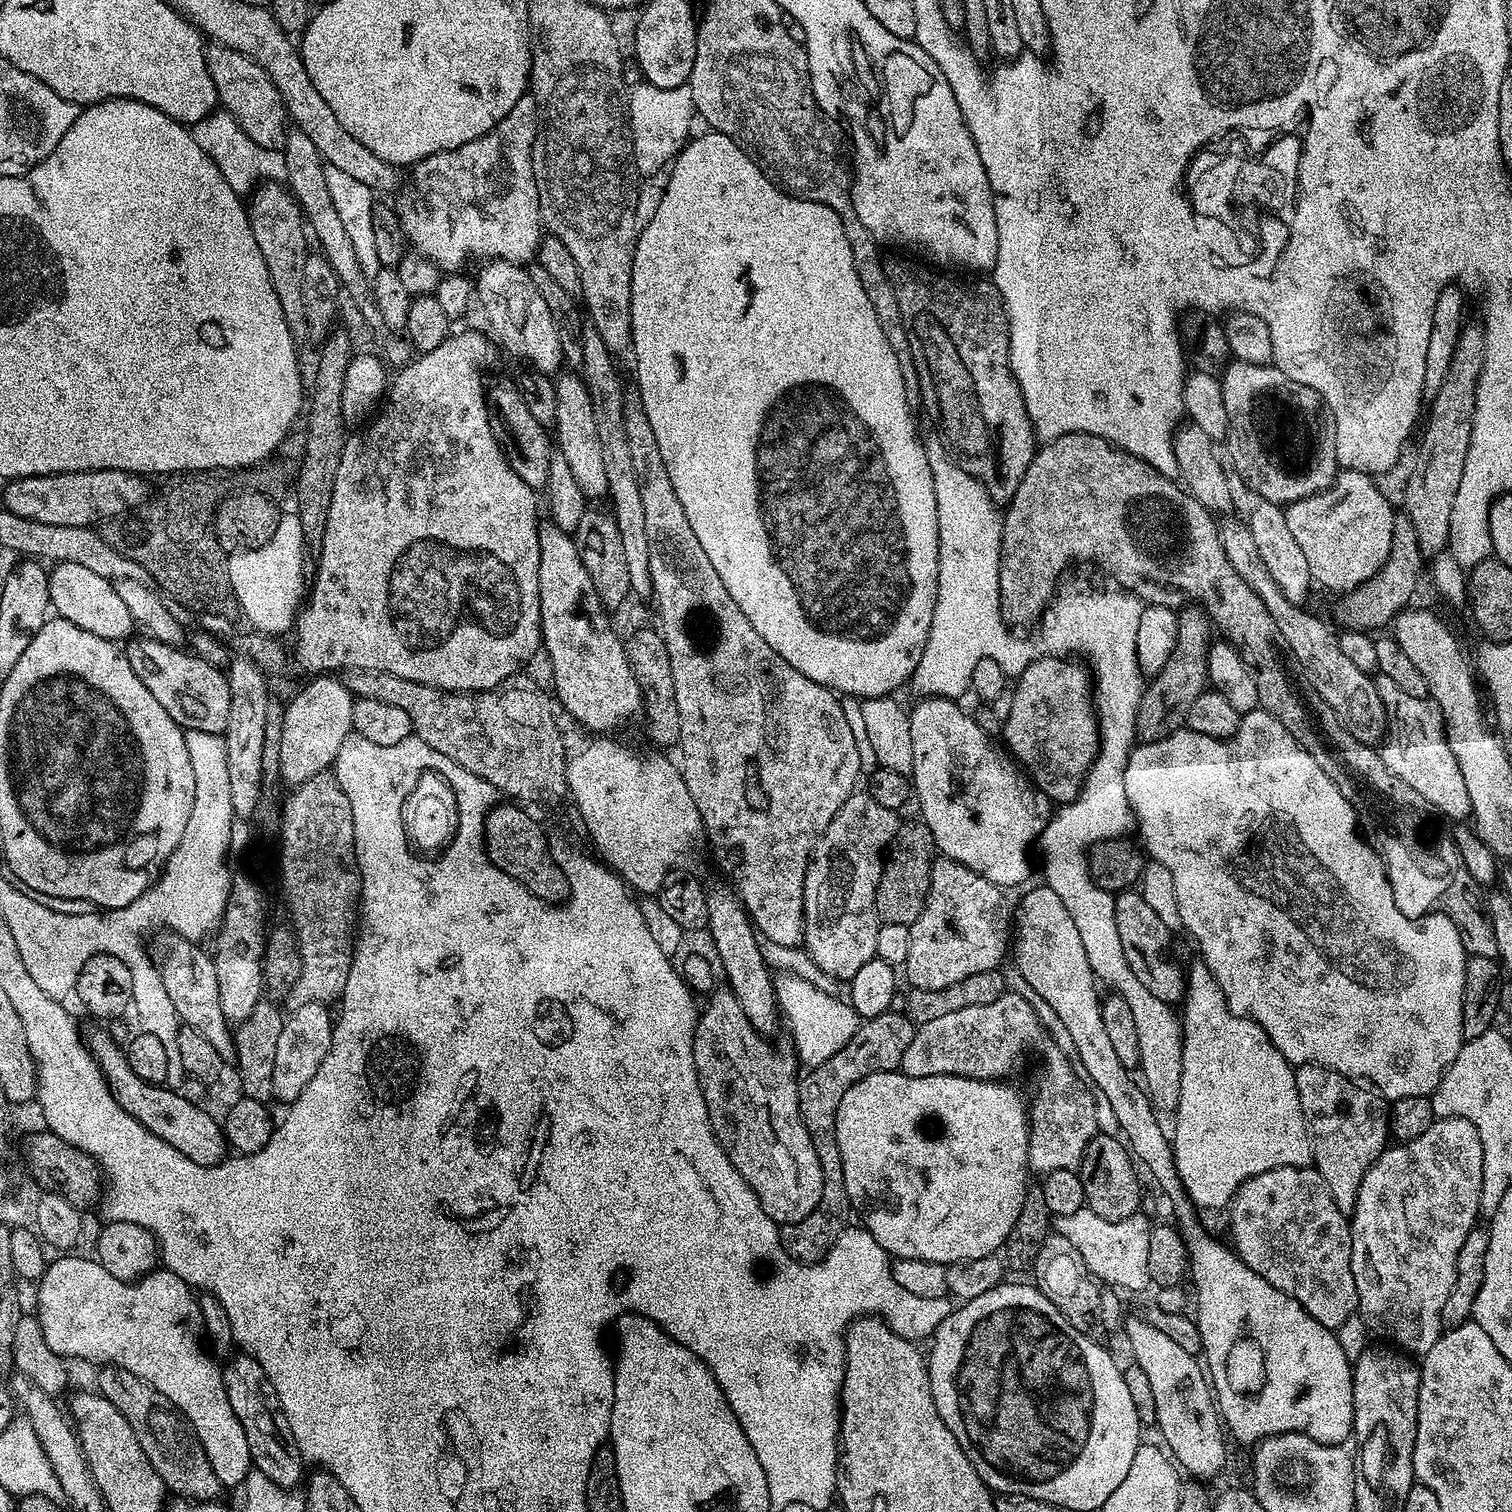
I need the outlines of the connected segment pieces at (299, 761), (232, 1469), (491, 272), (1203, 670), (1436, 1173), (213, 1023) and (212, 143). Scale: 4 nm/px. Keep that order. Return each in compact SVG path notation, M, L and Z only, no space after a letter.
M320 674L309 680L312 681L292 701L284 704L280 779L288 786L301 784L314 778L314 774L329 771L336 764L336 755L342 742L353 735L354 697L343 679L332 674Z
M76 1254L57 1255L60 1257L49 1263L38 1282L40 1289L36 1292L34 1312L42 1326L42 1335L46 1337L46 1346L65 1358L77 1356L95 1366L125 1368L130 1374L142 1378L142 1382L154 1386L154 1390L165 1396L188 1421L206 1450L206 1458L210 1458L210 1466L220 1484L225 1489L239 1489L248 1473L253 1471L250 1445L246 1443L242 1422L238 1422L230 1407L230 1398L226 1398L221 1365L206 1351L197 1293L178 1278L178 1274L167 1270L153 1270L135 1282L119 1280L95 1259L72 1255Z
M489 259L485 263L484 269L477 276L474 276L474 296L484 307L484 316L488 319L488 324L492 327L491 335L500 339L500 344L512 356L517 356L520 360L526 360L531 369L545 374L556 374L561 371L564 364L562 346L558 343L558 330L554 330L554 321L550 319L550 309L542 299L542 294L538 294L534 282L530 282L530 274L527 267L519 264L511 264L505 260Z
M1185 606L1178 612L1178 638L1166 666L1147 681L1138 706L1136 734L1141 741L1151 742L1166 738L1185 727L1190 706L1209 687L1208 683L1208 628L1207 612L1199 606Z
M1462 1117L1437 1118L1426 1130L1426 1134L1418 1134L1418 1138L1405 1140L1389 1146L1366 1170L1362 1182L1356 1191L1356 1204L1350 1213L1350 1227L1352 1230L1352 1241L1350 1242L1350 1270L1354 1270L1354 1286L1358 1290L1358 1302L1356 1307L1359 1316L1364 1319L1364 1324L1368 1327L1369 1333L1373 1337L1381 1336L1381 1341L1403 1350L1405 1353L1423 1354L1438 1342L1440 1333L1445 1331L1442 1323L1442 1306L1446 1306L1446 1298L1450 1298L1450 1289L1454 1287L1456 1277L1456 1263L1458 1262L1458 1250L1462 1250L1462 1242L1466 1242L1466 1234L1470 1234L1472 1228L1477 1227L1481 1219L1480 1199L1482 1198L1482 1174L1483 1174L1483 1150L1479 1132L1472 1122L1468 1122Z
M164 934L160 944L164 947L164 961L159 961L160 977L174 1002L174 1010L180 1015L181 1025L198 1030L225 1062L232 1062L238 1056L238 1044L226 1014L222 1014L222 1002L218 998L218 980L214 974L214 962L209 953L200 949L199 943L183 940L175 934Z
M217 110L206 118L202 118L197 124L190 128L194 142L206 150L206 158L222 170L222 180L227 182L230 190L241 194L248 194L253 191L261 182L272 182L278 176L278 152L275 148L263 148L238 126L238 122L229 112Z

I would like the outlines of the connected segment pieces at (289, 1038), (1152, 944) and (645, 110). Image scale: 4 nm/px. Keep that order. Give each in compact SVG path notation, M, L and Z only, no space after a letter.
M304 1003L293 1009L286 1017L281 1037L278 1038L277 1052L274 1054L273 1099L289 1104L297 1100L310 1079L317 1076L318 1068L326 1054L330 1052L333 1038L333 1017L330 1018L329 1007L320 1003Z
M1125 890L1116 896L1116 917L1118 918L1118 938L1122 938L1122 951L1126 953L1126 962L1129 963L1130 970L1134 972L1135 977L1139 979L1140 982L1150 990L1151 994L1154 994L1155 998L1161 1000L1162 1003L1169 1004L1171 1006L1176 1006L1183 1001L1186 995L1186 972L1179 968L1174 961L1168 960L1168 947L1172 944L1172 936L1174 936L1173 929L1166 926L1166 922L1162 922L1162 918L1158 918L1158 914L1154 914L1153 908L1146 903L1146 898L1140 895L1139 891L1136 890Z
M642 82L638 86L631 88L631 90L627 93L626 107L628 109L628 131L630 133L630 147L632 150L632 159L636 162L637 173L639 173L641 177L652 176L656 171L659 170L659 168L667 169L669 165L671 165L672 161L680 155L681 150L684 149L684 145L687 144L690 139L690 133L688 133L688 131L690 131L692 128L692 116L694 120L694 109L692 106L692 95L690 94L690 90L687 86L683 88L659 88L653 84L645 84Z

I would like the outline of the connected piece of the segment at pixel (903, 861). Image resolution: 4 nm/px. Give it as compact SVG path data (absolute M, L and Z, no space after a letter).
M916 818L911 822L901 823L884 857L884 869L876 891L876 915L883 923L898 922L911 926L918 914L922 914L926 894L930 890L935 848L932 831L924 825L923 819Z

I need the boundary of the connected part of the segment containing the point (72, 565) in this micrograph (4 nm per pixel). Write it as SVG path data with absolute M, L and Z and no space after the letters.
M66 562L49 571L48 585L51 607L59 619L74 622L74 626L82 626L82 630L90 630L90 634L98 634L98 638L113 642L127 641L133 635L134 622L130 618L130 610L126 610L122 598L118 598L113 581L94 574L94 570L86 570L86 566L78 566L78 562Z

